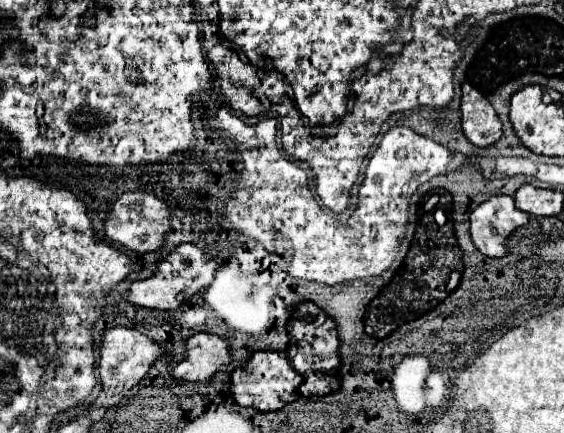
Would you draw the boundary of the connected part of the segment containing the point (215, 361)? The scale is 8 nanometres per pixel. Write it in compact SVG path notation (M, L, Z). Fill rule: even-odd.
M199 332L187 342L189 356L173 364L171 372L177 380L209 380L219 372L221 366L231 362L231 346L225 338L215 334Z

